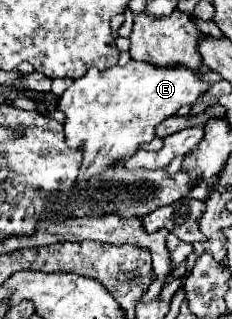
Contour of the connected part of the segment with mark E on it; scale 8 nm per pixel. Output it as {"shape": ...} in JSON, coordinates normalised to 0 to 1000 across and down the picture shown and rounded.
{"shape":[[[552,191],[534,210],[491,204],[457,223],[414,210],[379,216],[345,248],[302,266],[259,317],[250,342],[276,348],[284,448],[310,467],[362,455],[362,505],[336,561],[388,561],[440,542],[474,511],[569,492],[612,448],[664,436],[664,404],[716,367],[759,361],[793,329],[828,329],[871,292],[905,279],[879,229],[828,229],[828,216],[681,210],[629,191]]]}

